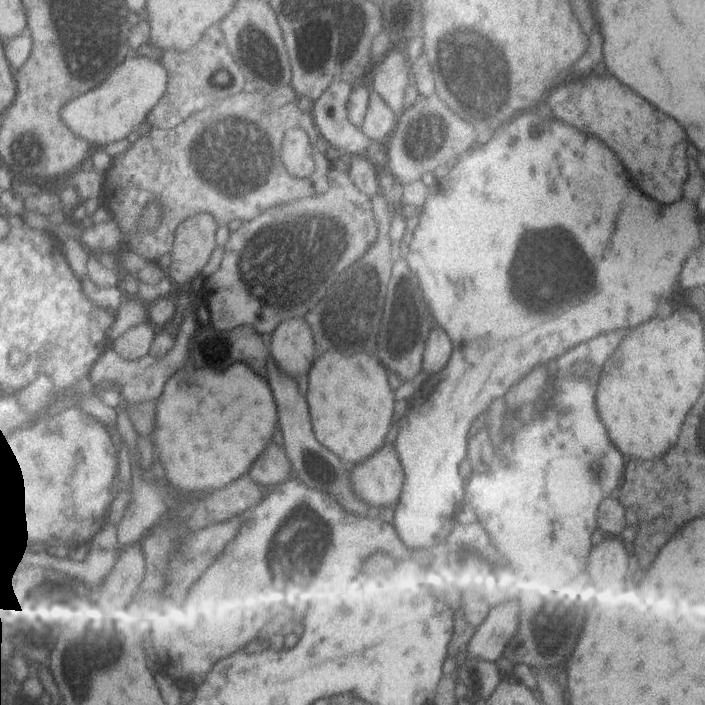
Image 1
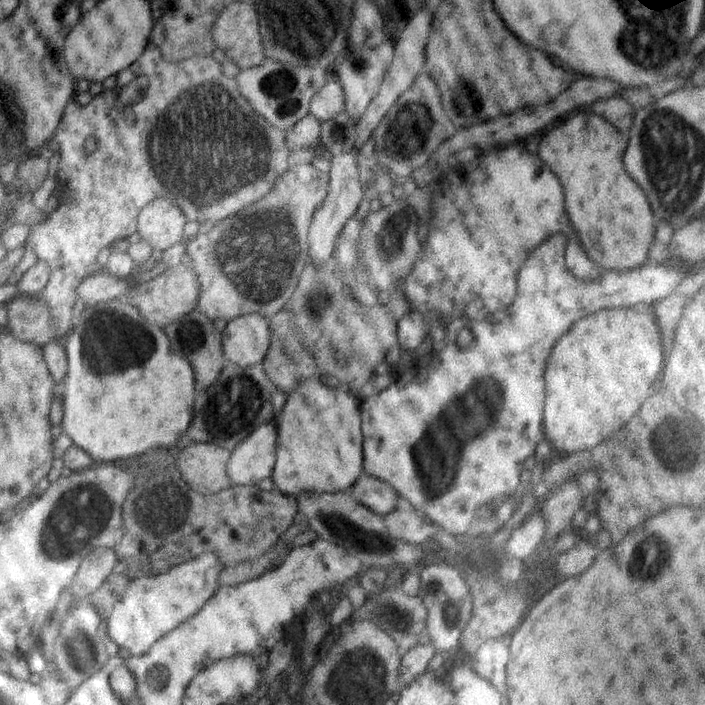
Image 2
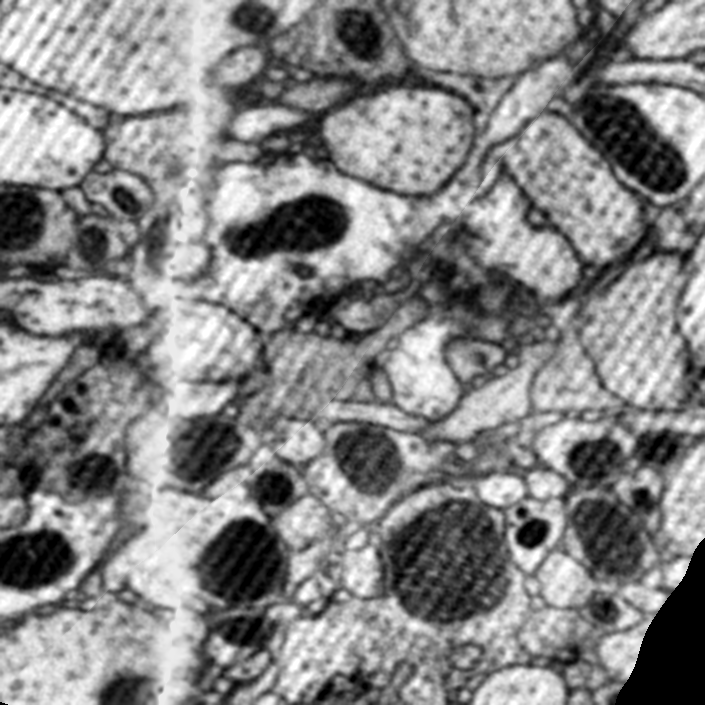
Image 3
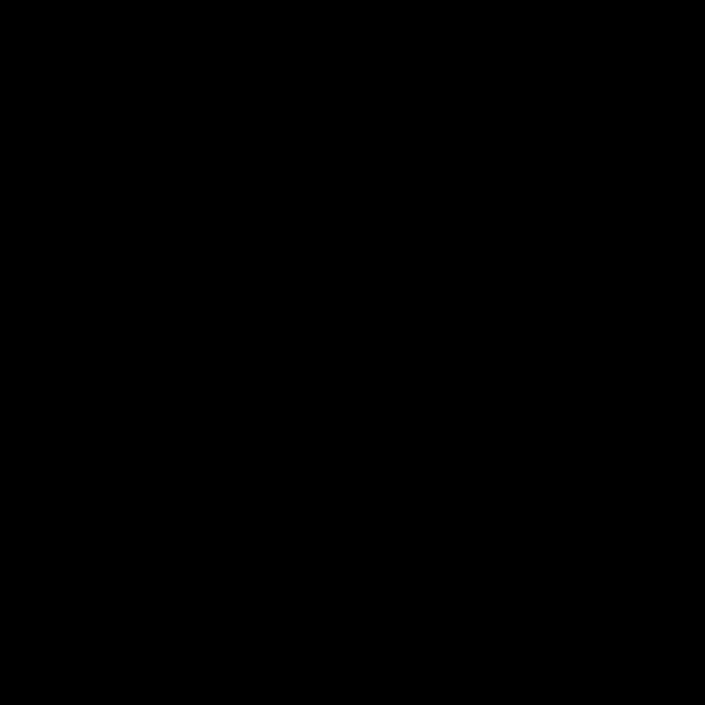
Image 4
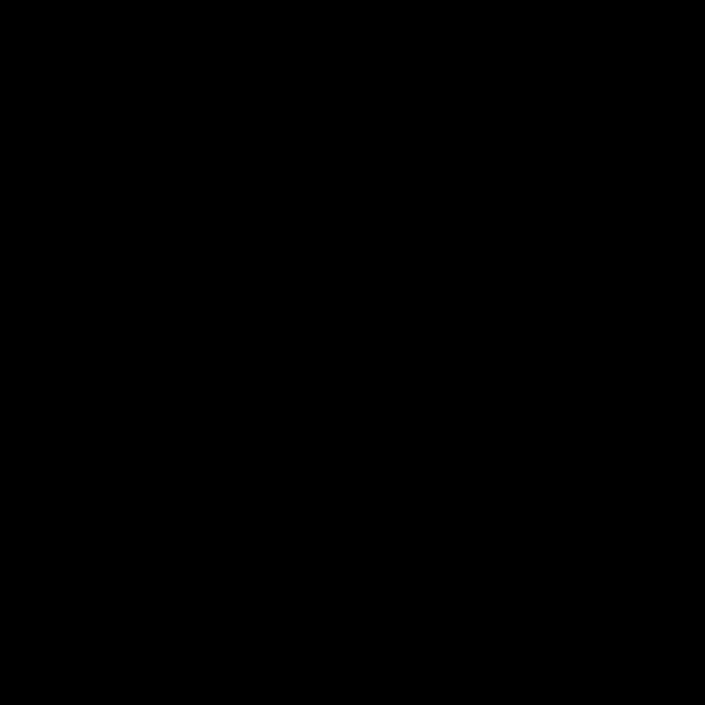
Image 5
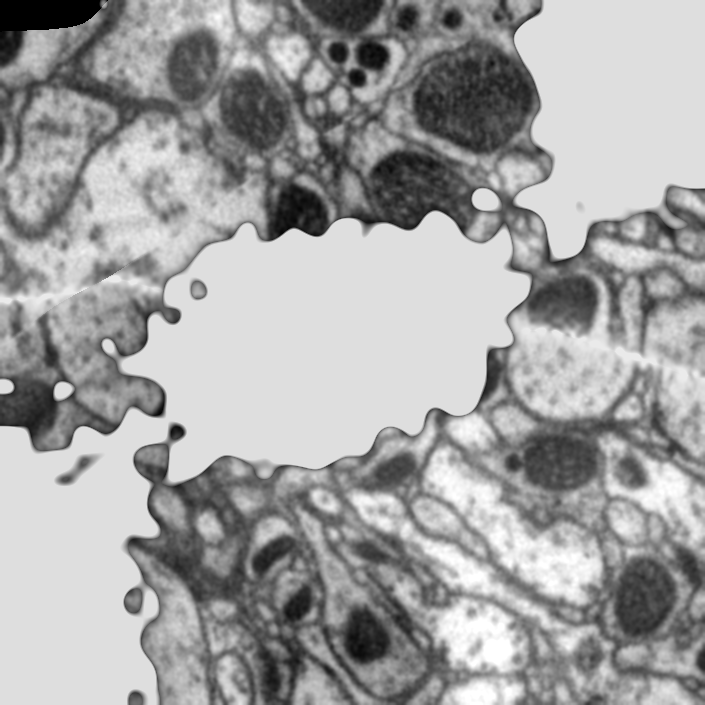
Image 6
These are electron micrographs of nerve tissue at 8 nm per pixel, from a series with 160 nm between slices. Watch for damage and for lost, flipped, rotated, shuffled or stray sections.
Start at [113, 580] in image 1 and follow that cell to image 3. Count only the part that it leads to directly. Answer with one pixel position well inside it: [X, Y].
[6, 513]

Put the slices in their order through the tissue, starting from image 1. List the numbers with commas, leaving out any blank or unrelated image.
1, 6, 2, 3

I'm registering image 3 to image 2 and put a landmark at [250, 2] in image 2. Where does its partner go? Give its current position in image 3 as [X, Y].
[602, 588]

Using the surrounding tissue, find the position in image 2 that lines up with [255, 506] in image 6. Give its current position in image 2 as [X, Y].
[458, 539]

